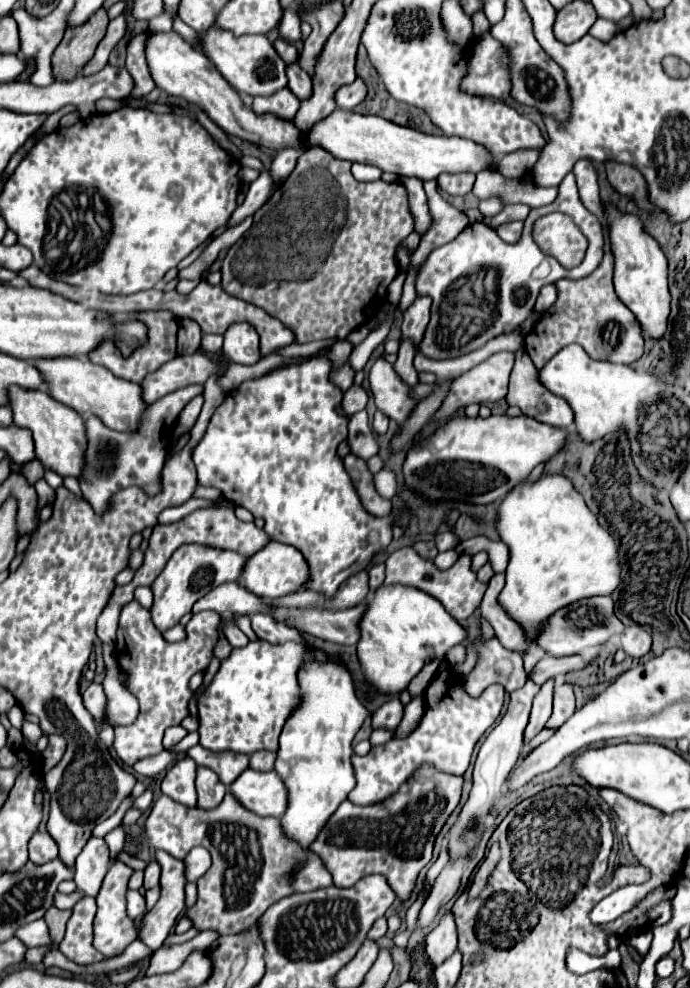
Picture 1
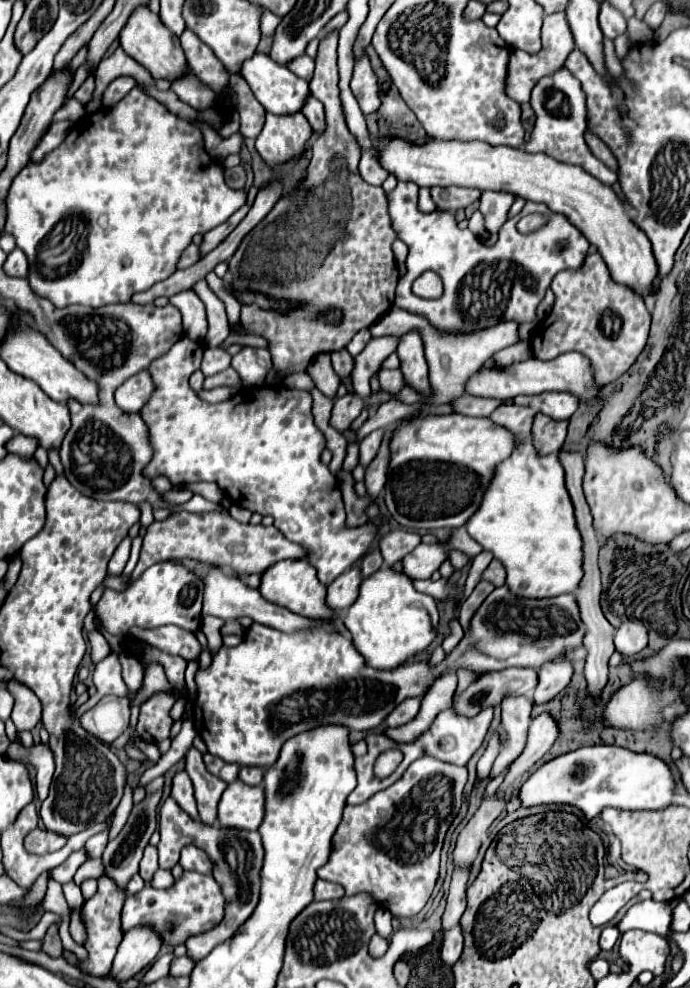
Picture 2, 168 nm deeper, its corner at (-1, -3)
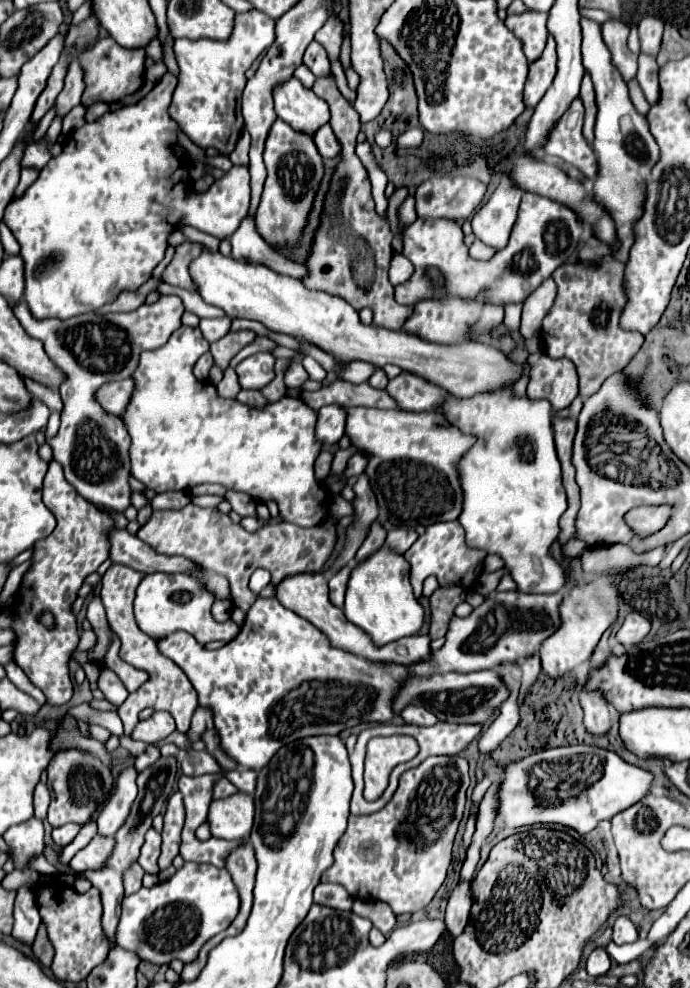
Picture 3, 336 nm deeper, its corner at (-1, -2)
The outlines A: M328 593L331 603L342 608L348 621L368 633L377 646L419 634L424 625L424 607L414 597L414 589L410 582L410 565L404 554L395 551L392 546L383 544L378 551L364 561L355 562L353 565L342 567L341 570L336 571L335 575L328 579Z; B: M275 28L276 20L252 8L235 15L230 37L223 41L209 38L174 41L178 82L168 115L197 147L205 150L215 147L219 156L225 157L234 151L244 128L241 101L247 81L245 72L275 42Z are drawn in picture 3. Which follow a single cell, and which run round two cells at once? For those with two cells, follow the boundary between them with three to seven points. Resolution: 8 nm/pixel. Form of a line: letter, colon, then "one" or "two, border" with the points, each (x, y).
A: two, border (352, 565), (346, 582), (342, 608)
B: one

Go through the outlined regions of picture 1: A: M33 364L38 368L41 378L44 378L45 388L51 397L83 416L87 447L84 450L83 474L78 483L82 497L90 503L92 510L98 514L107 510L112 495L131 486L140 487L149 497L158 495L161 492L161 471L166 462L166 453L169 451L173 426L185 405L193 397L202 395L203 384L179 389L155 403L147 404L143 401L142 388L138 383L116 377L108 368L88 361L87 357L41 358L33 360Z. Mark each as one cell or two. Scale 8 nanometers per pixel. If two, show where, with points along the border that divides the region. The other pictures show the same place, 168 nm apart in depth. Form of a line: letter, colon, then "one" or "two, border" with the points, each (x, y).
A: two, border (147, 404), (142, 412), (138, 428), (133, 432), (112, 429), (93, 414), (83, 416)

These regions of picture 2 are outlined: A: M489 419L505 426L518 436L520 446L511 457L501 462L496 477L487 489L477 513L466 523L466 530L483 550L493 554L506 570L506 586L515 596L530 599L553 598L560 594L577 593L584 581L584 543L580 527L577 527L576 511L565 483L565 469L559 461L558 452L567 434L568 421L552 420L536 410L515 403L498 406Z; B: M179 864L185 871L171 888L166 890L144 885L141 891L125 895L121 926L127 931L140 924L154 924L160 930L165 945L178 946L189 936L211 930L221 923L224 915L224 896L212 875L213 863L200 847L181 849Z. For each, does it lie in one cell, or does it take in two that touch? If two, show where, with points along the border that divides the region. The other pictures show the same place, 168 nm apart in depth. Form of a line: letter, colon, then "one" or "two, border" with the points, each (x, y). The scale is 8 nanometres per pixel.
A: two, border (536, 413), (531, 423), (531, 445), (538, 454), (557, 454)
B: two, border (185, 872), (197, 871), (211, 875)

